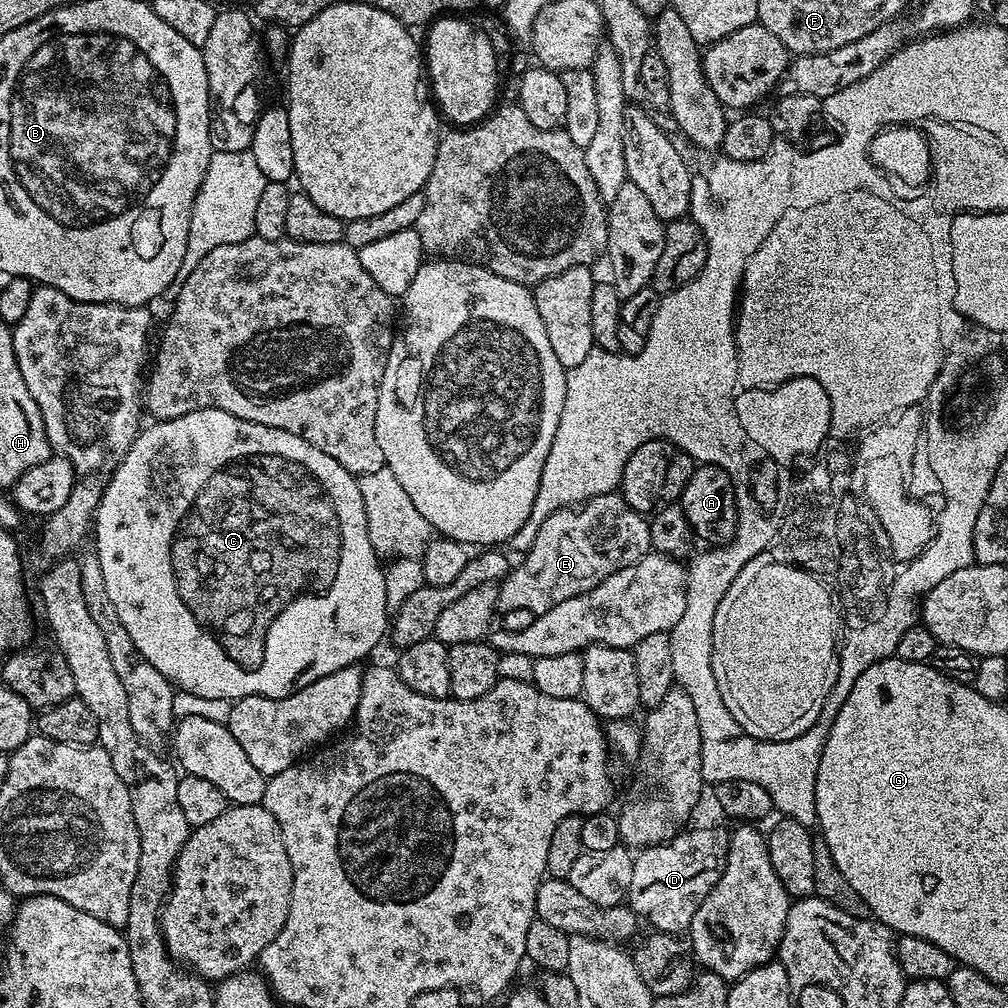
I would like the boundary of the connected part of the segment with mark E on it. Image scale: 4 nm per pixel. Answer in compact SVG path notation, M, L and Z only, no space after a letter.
M619 491L607 492L601 496L595 496L592 500L586 500L579 506L571 508L559 508L538 530L534 542L527 552L523 553L520 568L513 567L508 575L498 585L497 609L501 613L510 610L530 610L534 613L542 613L558 606L558 602L566 602L566 598L574 598L578 594L588 592L598 582L610 578L618 570L622 570L631 564L637 564L643 556L648 555L652 543L650 542L650 530L648 520L641 513L635 512L624 501Z

